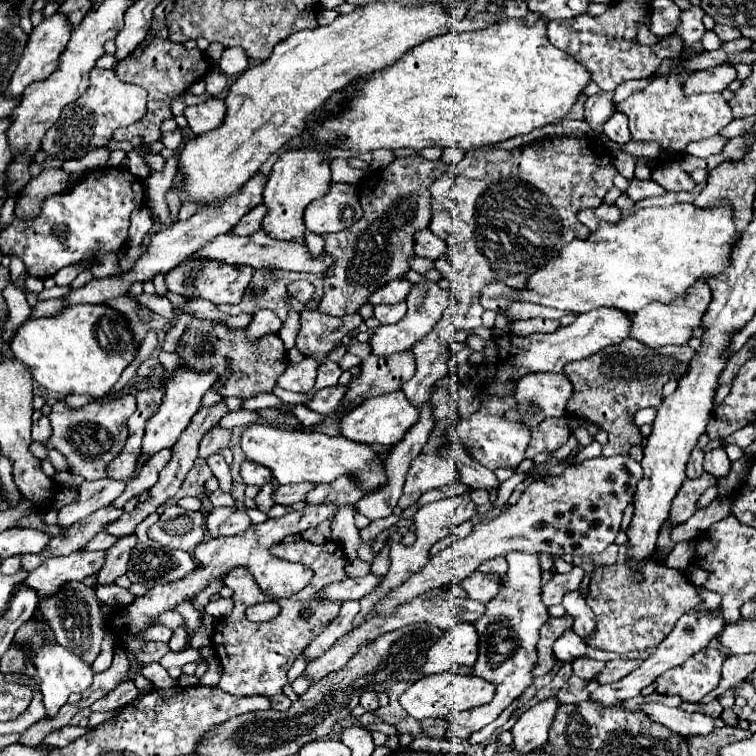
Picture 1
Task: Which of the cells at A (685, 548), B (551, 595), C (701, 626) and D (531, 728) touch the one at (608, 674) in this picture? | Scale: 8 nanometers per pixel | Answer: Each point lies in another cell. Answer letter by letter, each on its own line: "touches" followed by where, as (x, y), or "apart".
A: apart
B: apart
C: touches (622, 677)
D: apart

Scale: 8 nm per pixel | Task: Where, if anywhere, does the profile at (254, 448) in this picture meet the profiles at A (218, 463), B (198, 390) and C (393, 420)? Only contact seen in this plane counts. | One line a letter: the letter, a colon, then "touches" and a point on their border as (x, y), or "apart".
A: apart
B: apart
C: touches (354, 440)

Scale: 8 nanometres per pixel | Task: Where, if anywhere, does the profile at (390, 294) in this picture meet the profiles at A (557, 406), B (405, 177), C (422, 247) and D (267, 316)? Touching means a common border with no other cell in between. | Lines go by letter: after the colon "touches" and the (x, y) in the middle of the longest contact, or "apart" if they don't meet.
A: apart
B: touches (383, 285)
C: apart
D: apart

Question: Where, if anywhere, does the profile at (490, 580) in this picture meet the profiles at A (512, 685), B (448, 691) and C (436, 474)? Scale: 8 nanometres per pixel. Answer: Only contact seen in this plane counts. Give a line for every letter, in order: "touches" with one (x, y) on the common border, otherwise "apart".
A: touches (496, 593)
B: apart
C: apart

